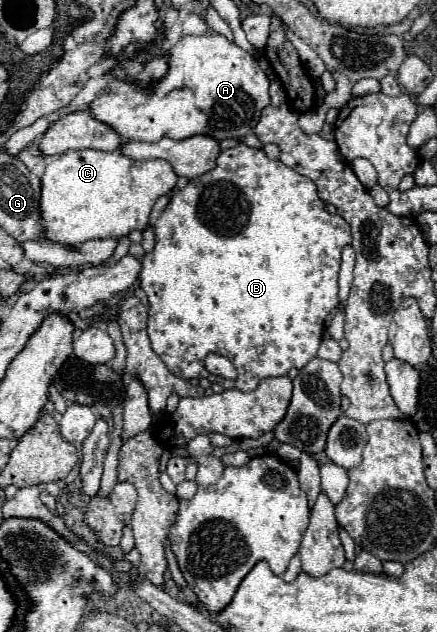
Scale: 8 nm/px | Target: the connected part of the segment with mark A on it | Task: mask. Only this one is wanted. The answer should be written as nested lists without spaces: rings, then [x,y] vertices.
[[[218,33],[198,37],[182,37],[166,51],[168,73],[152,81],[146,89],[134,79],[144,71],[144,63],[136,63],[112,79],[110,87],[88,105],[90,115],[112,127],[120,137],[154,143],[162,137],[188,139],[208,135],[212,139],[244,139],[254,133],[260,113],[270,105],[268,77],[254,57]]]

